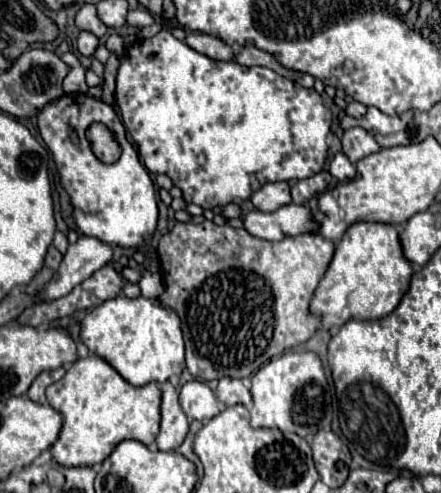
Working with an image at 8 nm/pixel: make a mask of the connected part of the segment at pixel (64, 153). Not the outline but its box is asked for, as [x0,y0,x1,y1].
[37,95,157,249]

